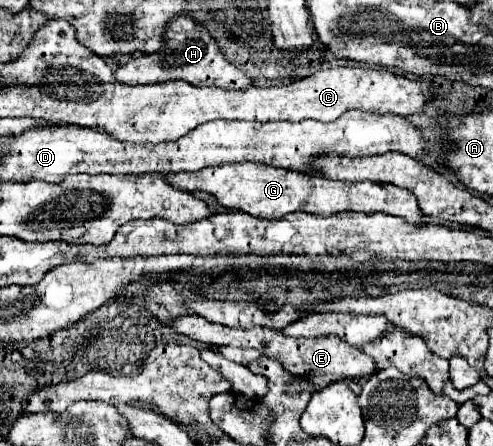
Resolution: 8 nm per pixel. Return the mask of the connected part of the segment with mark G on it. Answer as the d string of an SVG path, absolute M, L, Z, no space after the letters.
M262 162L224 164L224 166L204 168L198 172L168 174L166 178L178 190L208 192L222 206L236 208L260 218L282 218L292 212L312 212L318 216L332 216L344 210L354 210L364 214L384 212L384 214L400 216L410 224L422 224L422 218L424 218L412 190L398 188L394 184L384 184L384 182L338 182L326 176L300 174L294 170L274 168Z

